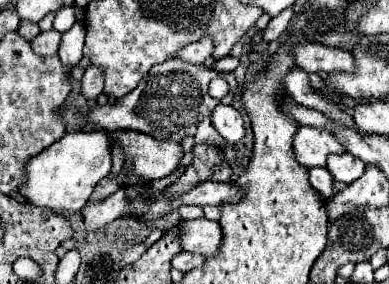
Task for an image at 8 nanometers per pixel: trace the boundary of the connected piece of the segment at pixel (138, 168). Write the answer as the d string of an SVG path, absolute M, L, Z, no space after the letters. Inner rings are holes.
M109 131L107 137L111 145L117 143L123 149L125 161L133 161L131 175L123 179L123 185L139 183L139 179L161 179L177 169L179 159L183 157L183 149L175 141L157 141L151 135L143 135L141 131Z

